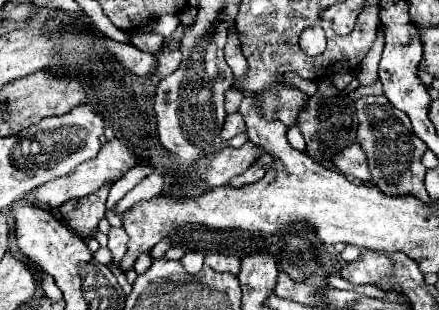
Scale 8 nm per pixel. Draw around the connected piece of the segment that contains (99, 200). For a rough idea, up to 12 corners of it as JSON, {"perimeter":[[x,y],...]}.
{"perimeter":[[111,185],[55,213],[87,239],[105,217]]}

